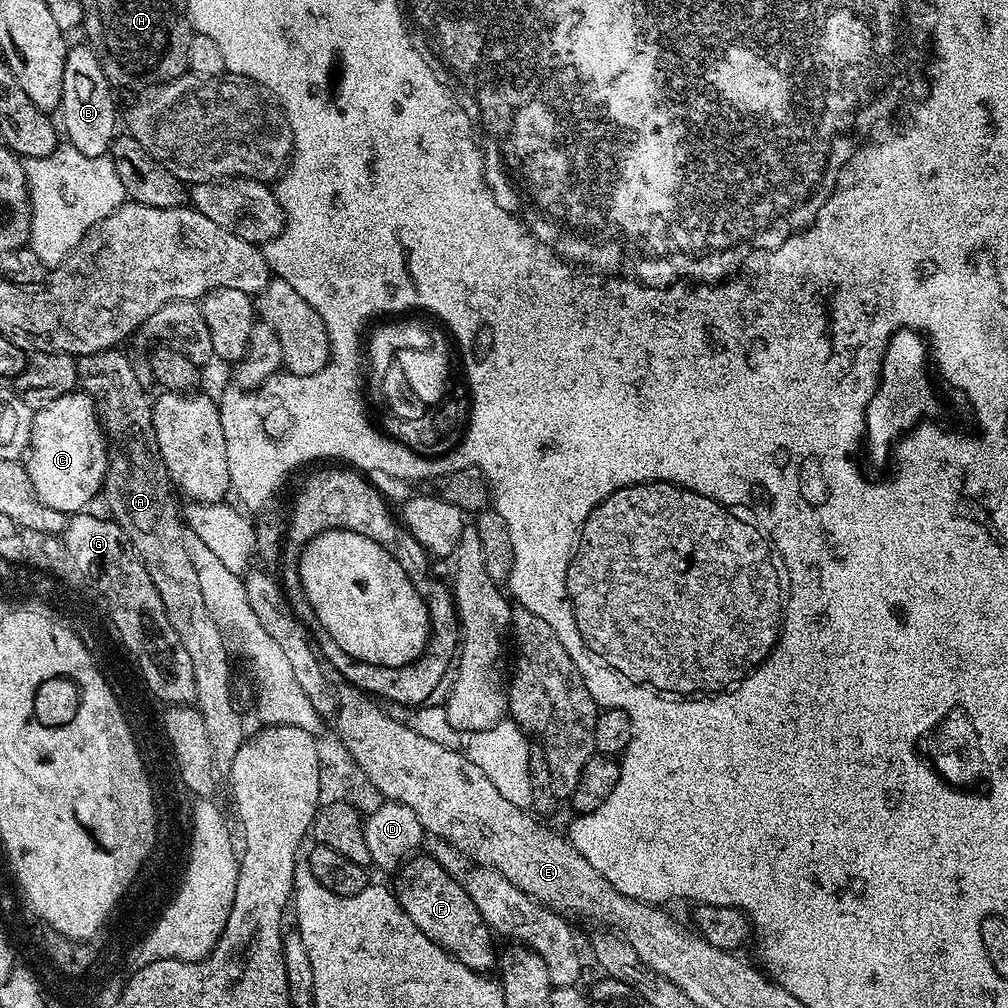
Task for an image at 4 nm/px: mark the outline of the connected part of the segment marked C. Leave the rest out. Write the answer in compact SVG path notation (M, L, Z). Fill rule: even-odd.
M72 391L34 412L23 465L34 494L50 510L75 514L101 495L108 469L108 441L100 427L96 403L87 392Z

